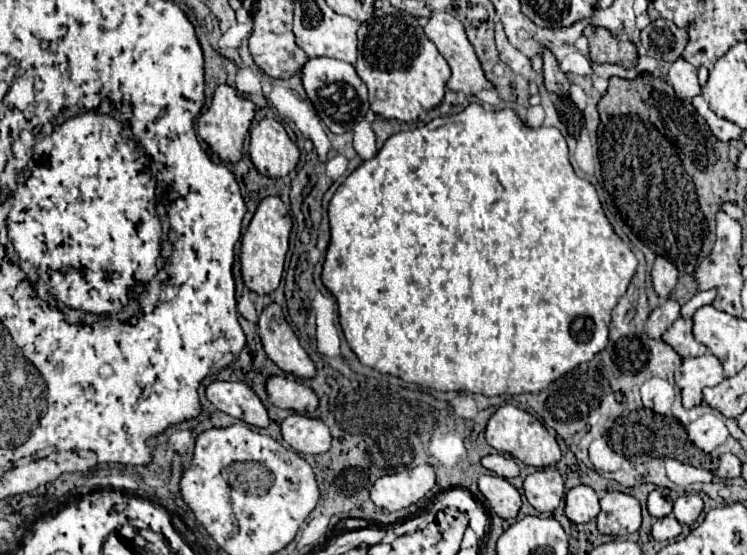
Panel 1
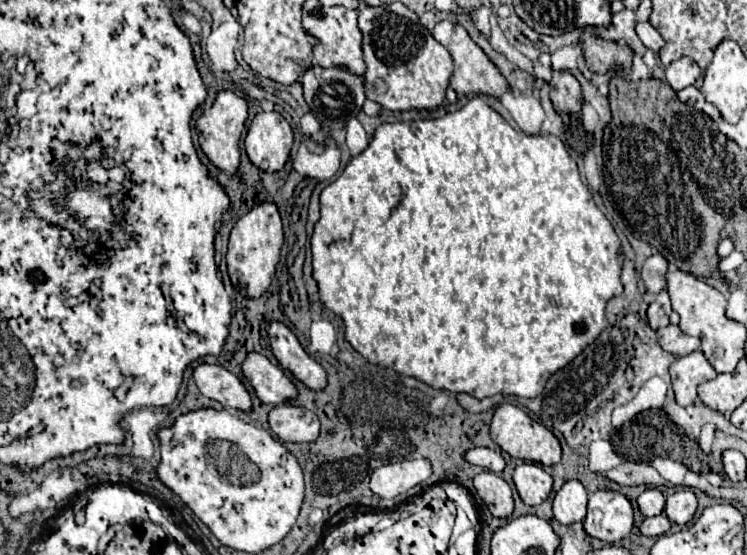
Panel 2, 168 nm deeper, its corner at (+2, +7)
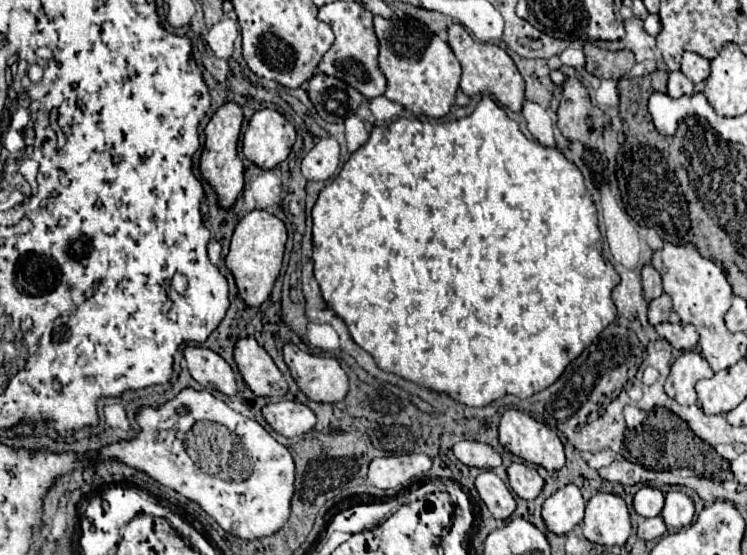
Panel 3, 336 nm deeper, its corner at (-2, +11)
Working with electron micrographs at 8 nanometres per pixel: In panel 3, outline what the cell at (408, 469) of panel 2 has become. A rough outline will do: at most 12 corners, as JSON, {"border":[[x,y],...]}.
{"border":[[425,454],[385,456],[369,464],[369,484],[397,488],[431,468]]}

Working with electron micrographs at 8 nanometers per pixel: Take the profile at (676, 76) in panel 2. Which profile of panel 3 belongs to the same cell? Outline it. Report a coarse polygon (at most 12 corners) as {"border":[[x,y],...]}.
{"border":[[685,52],[681,72],[703,82],[711,72],[709,60]]}

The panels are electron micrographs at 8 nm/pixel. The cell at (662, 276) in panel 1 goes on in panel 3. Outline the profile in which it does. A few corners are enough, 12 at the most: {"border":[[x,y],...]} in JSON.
{"border":[[651,264],[641,270],[647,302],[663,294],[661,276]]}

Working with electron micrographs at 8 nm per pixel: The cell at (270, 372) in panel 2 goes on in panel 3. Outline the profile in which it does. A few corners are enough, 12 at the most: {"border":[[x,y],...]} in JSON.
{"border":[[239,338],[233,358],[253,394],[287,392],[283,374],[255,338]]}

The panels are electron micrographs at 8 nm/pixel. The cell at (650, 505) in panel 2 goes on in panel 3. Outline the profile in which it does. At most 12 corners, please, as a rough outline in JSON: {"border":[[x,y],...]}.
{"border":[[641,488],[633,508],[643,518],[659,516],[665,496],[657,488]]}

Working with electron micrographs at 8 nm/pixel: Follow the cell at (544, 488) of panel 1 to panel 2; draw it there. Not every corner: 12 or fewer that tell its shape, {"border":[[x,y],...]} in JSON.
{"border":[[539,464],[515,468],[513,482],[529,506],[543,504],[553,476]]}

